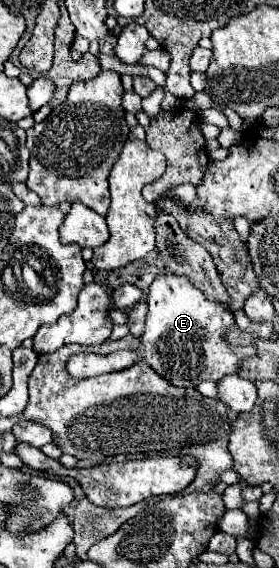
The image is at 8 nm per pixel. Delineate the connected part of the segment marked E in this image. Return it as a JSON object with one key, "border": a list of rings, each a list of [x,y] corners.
{"border":[[[161,275],[157,277],[147,293],[147,323],[145,333],[141,335],[141,347],[129,353],[111,353],[111,355],[93,355],[93,353],[75,353],[67,361],[67,371],[75,379],[97,377],[103,373],[123,371],[139,361],[145,361],[153,371],[167,379],[175,387],[197,387],[203,381],[219,381],[221,377],[235,373],[239,361],[253,357],[253,345],[233,347],[225,341],[223,333],[229,325],[235,323],[233,313],[223,305],[209,303],[199,289],[193,289],[187,277]]]}

